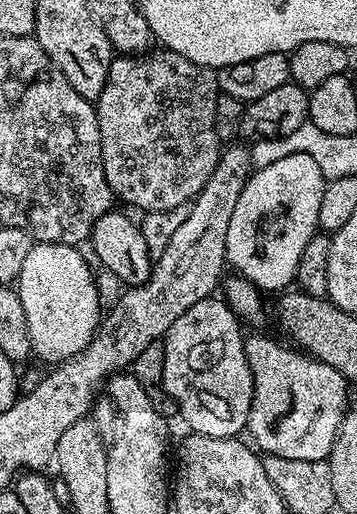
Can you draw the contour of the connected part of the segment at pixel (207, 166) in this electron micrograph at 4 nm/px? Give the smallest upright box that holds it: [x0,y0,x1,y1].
[94,48,222,212]

